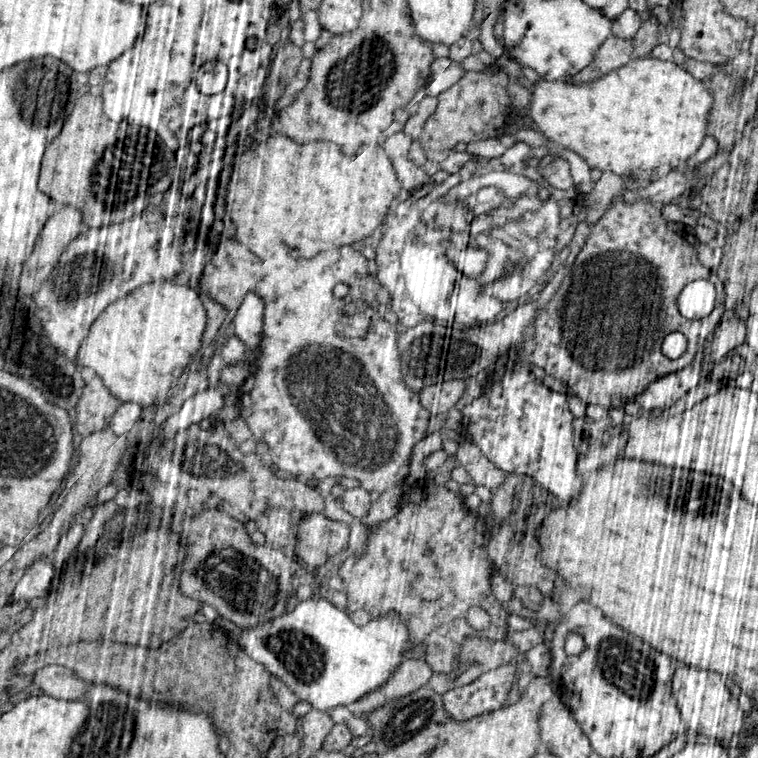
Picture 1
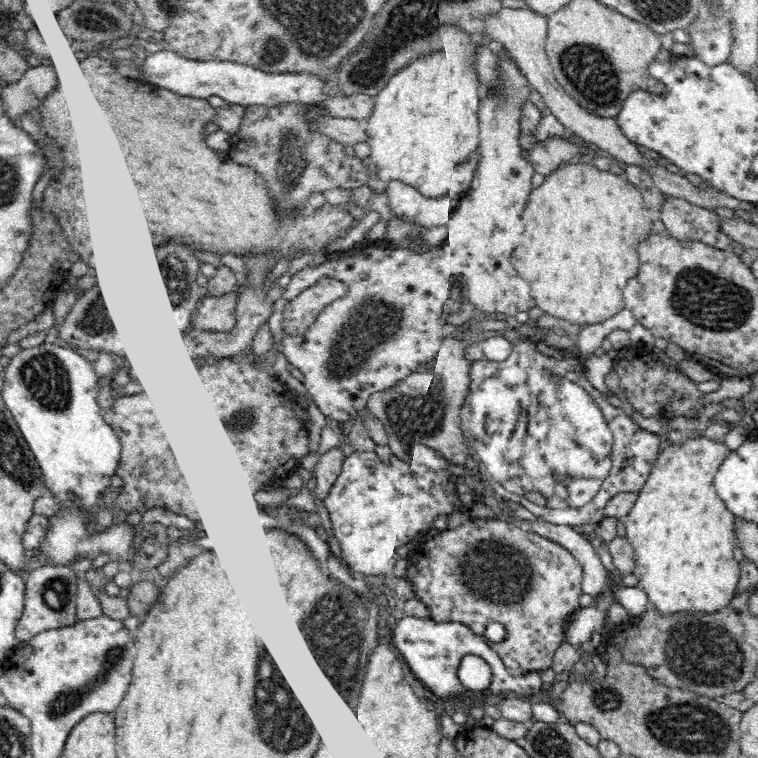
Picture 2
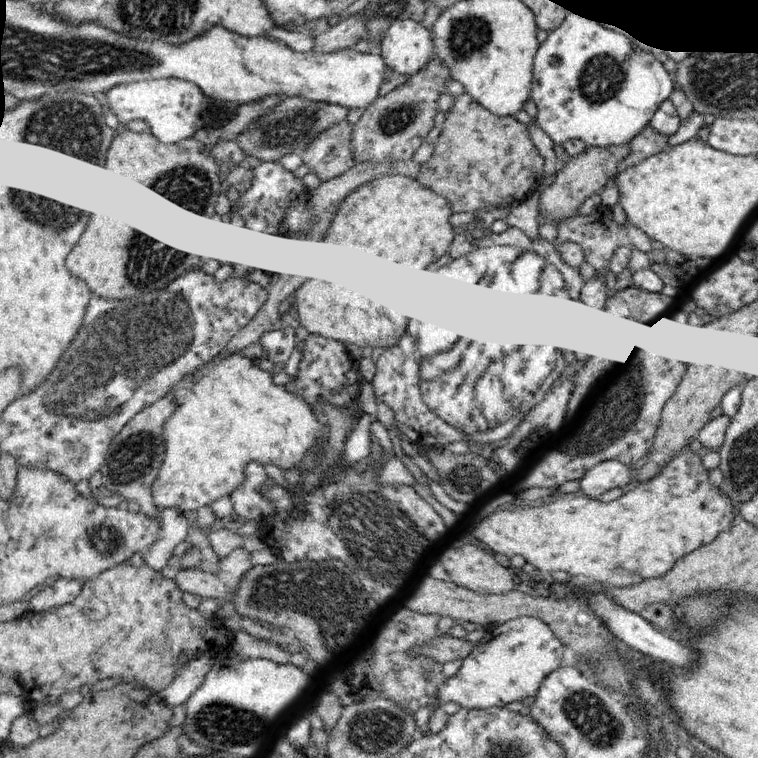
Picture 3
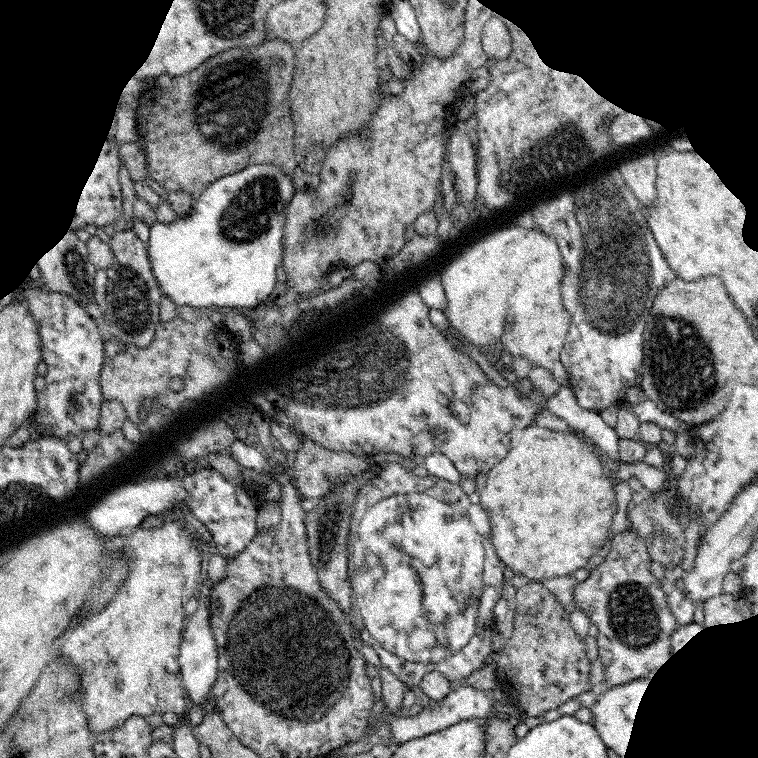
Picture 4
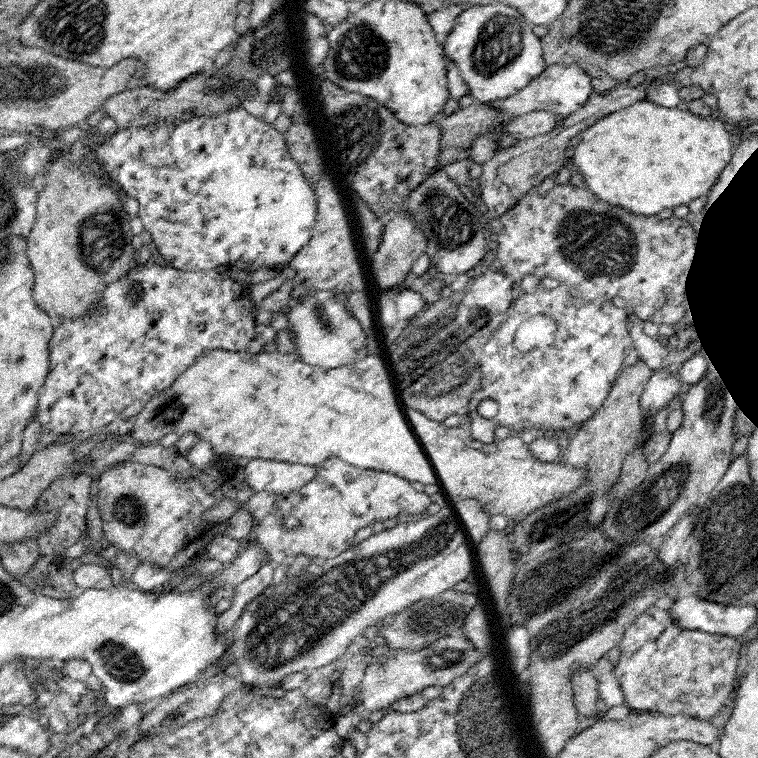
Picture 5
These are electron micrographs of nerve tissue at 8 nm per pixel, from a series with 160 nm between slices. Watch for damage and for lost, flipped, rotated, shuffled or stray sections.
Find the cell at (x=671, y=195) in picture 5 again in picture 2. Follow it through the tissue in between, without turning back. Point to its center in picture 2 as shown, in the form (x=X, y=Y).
(x=683, y=541)

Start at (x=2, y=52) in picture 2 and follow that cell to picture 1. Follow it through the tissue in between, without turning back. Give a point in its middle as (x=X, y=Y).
(x=208, y=672)

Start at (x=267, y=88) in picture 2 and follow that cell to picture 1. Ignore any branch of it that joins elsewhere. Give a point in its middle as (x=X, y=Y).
(x=37, y=581)

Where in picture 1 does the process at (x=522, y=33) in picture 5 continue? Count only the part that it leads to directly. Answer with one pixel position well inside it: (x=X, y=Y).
(x=557, y=35)

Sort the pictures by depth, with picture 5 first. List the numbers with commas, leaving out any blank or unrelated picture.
5, 3, 4, 1, 2

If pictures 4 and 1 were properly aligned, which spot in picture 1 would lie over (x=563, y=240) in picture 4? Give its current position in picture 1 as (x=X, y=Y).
(x=100, y=336)

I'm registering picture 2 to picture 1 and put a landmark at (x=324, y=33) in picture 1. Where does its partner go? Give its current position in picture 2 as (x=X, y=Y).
(x=749, y=258)

